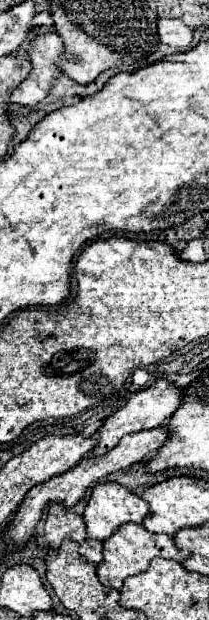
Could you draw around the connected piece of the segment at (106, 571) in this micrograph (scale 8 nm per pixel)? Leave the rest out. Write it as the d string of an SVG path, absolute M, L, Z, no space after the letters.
M141 524L121 526L121 530L117 530L117 534L113 534L113 538L103 542L103 562L101 562L101 566L97 566L99 582L113 590L121 590L125 578L145 572L151 566L151 560L155 560L155 558L185 562L189 558L189 554L177 550L173 538L169 538L167 534L149 534Z

